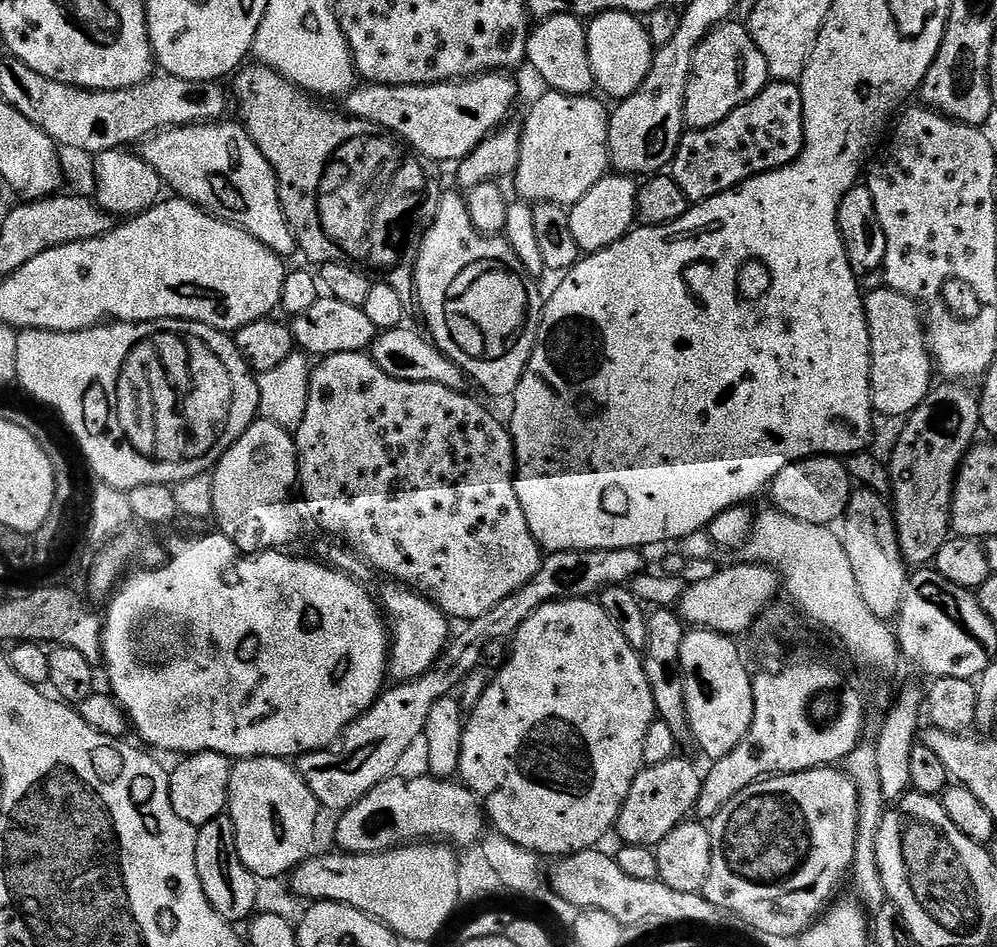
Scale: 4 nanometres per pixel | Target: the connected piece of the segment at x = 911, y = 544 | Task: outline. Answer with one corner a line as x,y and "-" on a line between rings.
940,382
926,394
926,398
907,417
904,429
892,448
892,457
887,457
890,481
890,503
896,518
898,546
909,566
928,566
935,561
938,550
950,538
952,526
952,494
956,490
956,473
969,448
977,443
976,431
981,431
980,398
964,382

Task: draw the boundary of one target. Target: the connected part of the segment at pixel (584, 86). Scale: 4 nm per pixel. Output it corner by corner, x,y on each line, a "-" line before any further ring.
558,14
541,20
529,31
527,63
548,83
554,92
567,96
586,96
596,88
594,70
588,53
588,29
578,16

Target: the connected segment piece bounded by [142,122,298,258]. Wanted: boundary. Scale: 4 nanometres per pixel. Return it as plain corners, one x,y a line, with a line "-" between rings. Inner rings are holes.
209,122
206,124
181,124
174,128
166,128
163,132
149,136
142,144
142,155
146,163
154,166
161,181
173,188
175,195
182,200
188,200
203,208
205,212
236,224
246,230
258,242
262,242
272,253
281,258
288,258
298,245
290,226
286,222
286,214
280,205
280,191
276,185
276,175
266,162
262,150
254,146
248,137
248,132
239,123
224,124
225,122

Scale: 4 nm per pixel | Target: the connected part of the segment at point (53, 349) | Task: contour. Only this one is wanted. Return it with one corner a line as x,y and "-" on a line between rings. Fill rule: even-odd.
146,320
143,322
108,322
103,326
83,328
80,332
41,332
38,328
29,328
18,335
18,384
21,384
30,395
44,404
49,404
64,419
66,427
72,431
80,452
86,463
92,467
96,480
108,484
124,493
134,490
134,486
151,484
174,485
186,478
205,475
242,438
242,434
258,418
257,377
247,362
242,358
235,339
229,333
219,332
197,320

